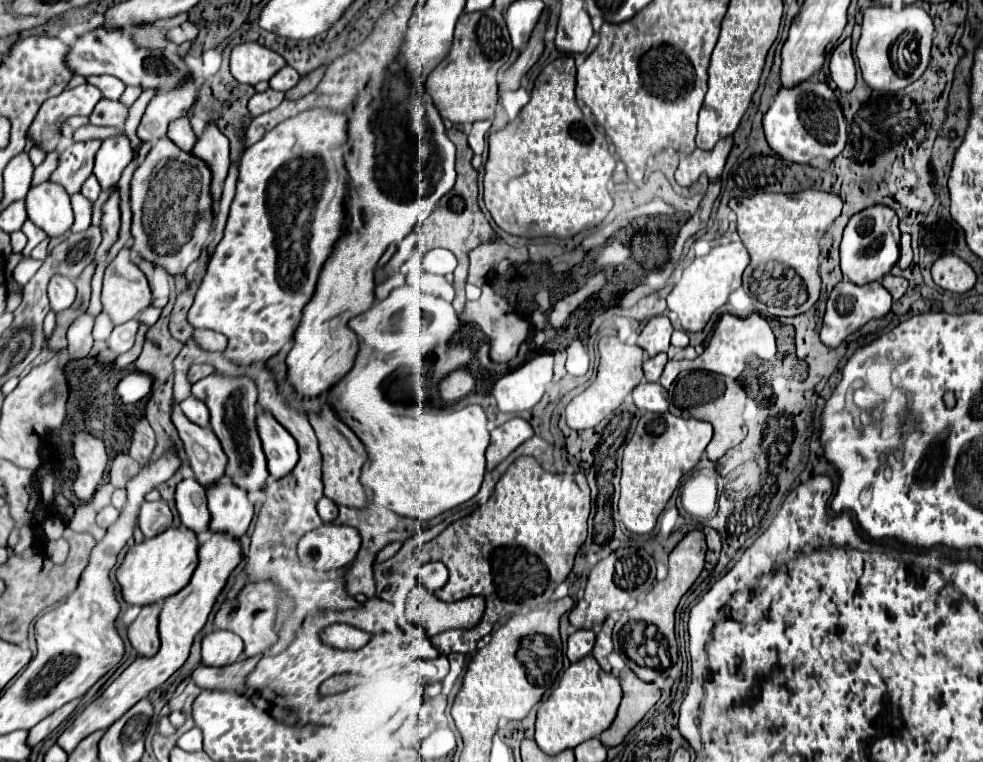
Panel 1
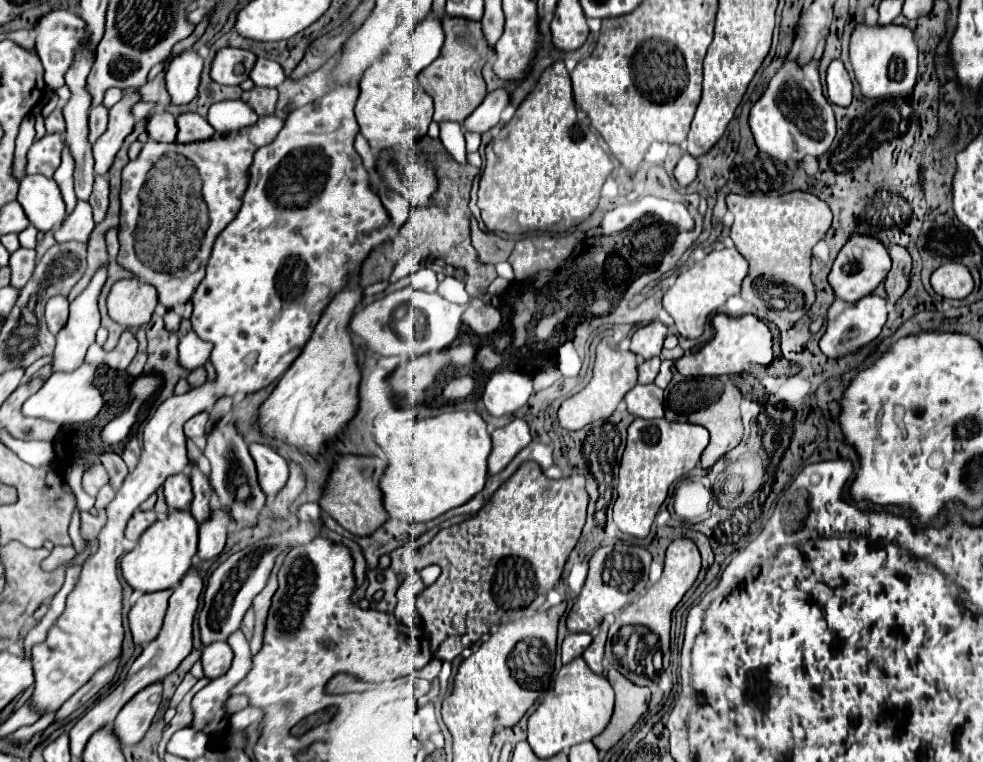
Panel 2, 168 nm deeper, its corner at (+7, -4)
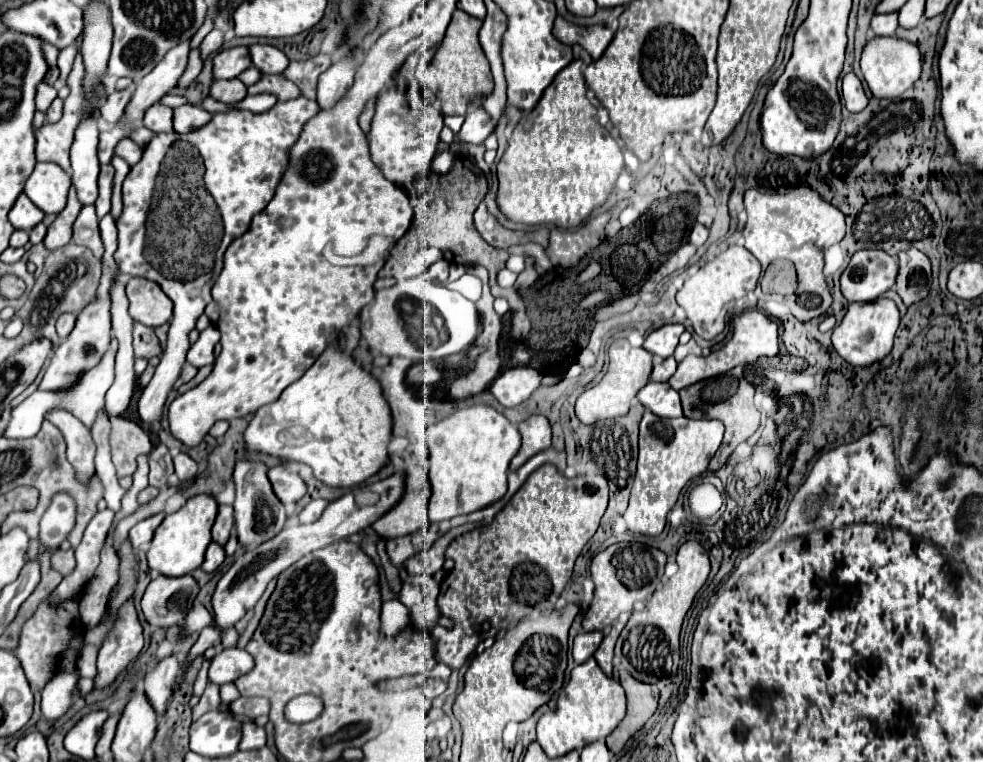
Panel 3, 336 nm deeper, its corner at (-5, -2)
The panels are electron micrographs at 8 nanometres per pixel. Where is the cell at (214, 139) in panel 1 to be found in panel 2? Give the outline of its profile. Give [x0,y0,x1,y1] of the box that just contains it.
[176,114,214,142]

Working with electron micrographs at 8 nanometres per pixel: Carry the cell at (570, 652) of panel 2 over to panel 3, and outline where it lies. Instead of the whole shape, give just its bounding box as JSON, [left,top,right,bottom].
[572,632,602,664]

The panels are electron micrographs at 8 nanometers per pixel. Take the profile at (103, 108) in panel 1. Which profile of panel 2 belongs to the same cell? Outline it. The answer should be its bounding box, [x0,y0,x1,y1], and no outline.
[132,102,156,120]

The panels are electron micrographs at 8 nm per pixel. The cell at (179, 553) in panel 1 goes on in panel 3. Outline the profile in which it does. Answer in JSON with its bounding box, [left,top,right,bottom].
[146,494,216,578]

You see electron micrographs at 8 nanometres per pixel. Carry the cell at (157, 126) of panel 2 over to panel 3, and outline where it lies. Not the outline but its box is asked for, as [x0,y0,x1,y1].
[144,104,174,134]

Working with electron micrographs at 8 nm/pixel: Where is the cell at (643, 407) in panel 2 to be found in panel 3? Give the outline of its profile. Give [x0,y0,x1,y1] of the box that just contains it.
[638,382,682,418]

